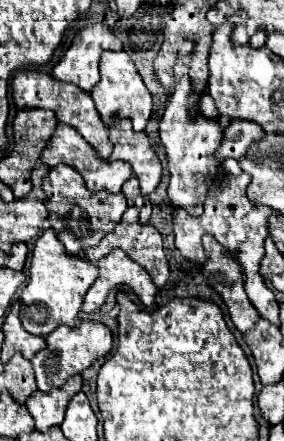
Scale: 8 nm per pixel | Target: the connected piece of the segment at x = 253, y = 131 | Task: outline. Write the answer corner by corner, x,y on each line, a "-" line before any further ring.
234,119
224,129
224,141
216,151
216,159
220,163
228,157
234,157
240,161
240,157
246,155
246,149
250,149
252,143
260,141
260,137
264,137
264,129
260,129
260,125
256,125
254,121

